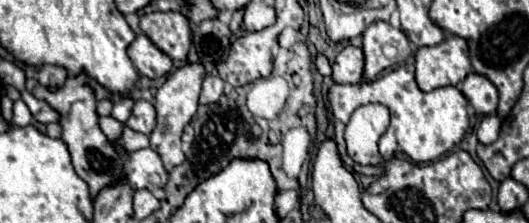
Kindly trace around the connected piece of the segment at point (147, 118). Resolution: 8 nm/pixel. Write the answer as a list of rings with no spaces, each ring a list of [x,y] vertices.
[[[138,100],[134,102],[134,108],[132,108],[132,114],[126,122],[128,128],[136,130],[136,132],[142,132],[142,134],[150,134],[156,126],[156,112],[154,112],[154,106],[146,100]]]

